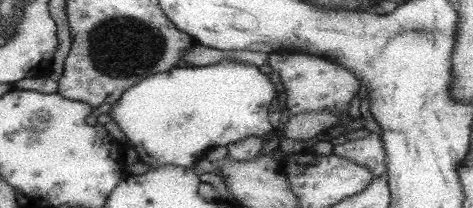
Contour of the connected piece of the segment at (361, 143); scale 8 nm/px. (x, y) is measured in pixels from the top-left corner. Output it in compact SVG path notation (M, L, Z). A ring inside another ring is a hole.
M368 131L366 136L356 141L332 145L332 154L364 167L374 178L385 177L386 154L378 134Z

